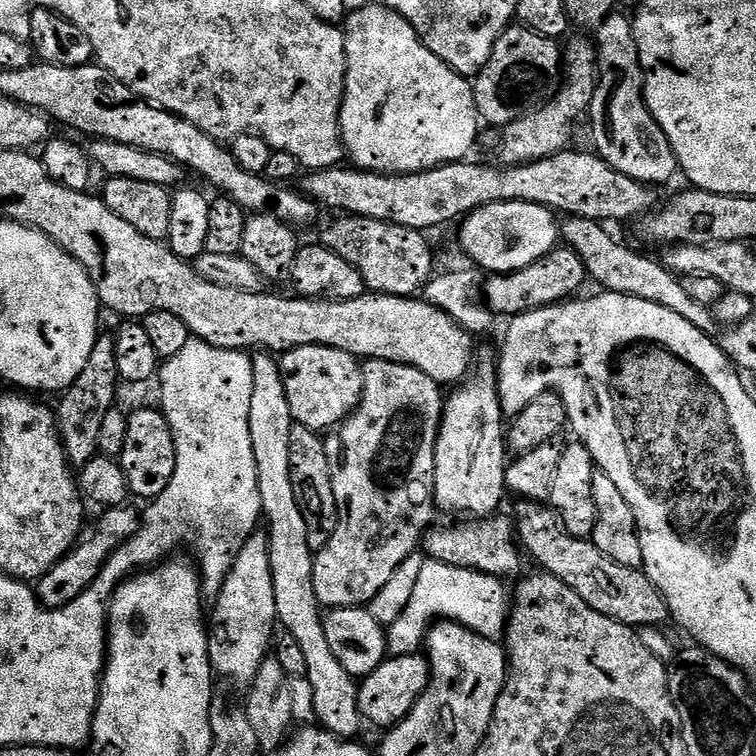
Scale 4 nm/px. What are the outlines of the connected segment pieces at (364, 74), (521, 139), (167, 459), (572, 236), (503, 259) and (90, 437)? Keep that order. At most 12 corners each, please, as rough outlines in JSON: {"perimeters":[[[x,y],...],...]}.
{"perimeters":[[[387,3],[342,28],[340,139],[365,172],[475,144],[476,94]],[[576,34],[560,91],[503,129],[505,165],[565,151],[592,111],[600,54]],[[159,407],[128,416],[118,463],[129,493],[155,500],[176,469]],[[567,217],[563,243],[605,291],[654,302],[713,335],[713,309],[681,279],[618,242]],[[541,204],[475,208],[461,250],[488,274],[522,270],[558,244]],[[97,346],[58,407],[73,469],[98,455],[117,403],[115,347]]]}

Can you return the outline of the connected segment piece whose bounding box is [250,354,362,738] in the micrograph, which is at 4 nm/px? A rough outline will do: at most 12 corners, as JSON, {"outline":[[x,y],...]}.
{"outline":[[272,354],[252,356],[250,442],[279,627],[306,657],[319,727],[356,738],[290,482],[294,423]]}

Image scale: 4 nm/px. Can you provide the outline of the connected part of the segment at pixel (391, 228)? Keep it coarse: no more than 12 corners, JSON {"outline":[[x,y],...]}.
{"outline":[[344,214],[322,243],[368,292],[415,297],[434,276],[428,238]]}

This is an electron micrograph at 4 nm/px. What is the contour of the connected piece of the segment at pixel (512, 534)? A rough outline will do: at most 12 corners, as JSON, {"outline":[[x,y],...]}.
{"outline":[[509,517],[429,528],[427,559],[497,578],[521,575]]}

